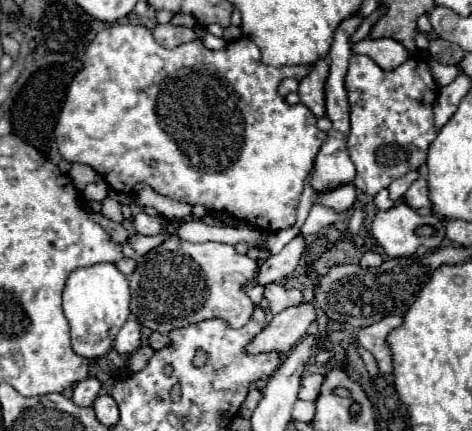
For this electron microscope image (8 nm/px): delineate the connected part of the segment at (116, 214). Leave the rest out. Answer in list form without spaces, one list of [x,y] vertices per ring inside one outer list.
[[[106,198],[106,200],[102,202],[102,214],[104,214],[106,218],[118,222],[118,224],[124,222],[124,218],[122,218],[122,210],[120,210],[120,204],[118,204],[116,200],[112,200],[112,198]]]

